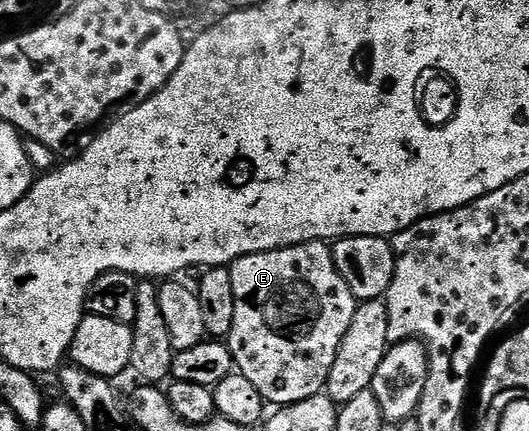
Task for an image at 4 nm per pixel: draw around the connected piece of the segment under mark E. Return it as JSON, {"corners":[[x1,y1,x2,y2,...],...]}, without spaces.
{"corners":[[295,244,289,248,246,254,230,265,234,282,234,326,226,343,235,371,247,378,272,406,297,404,325,391,338,346,342,346,342,338,346,338,346,330,350,330,350,322,354,322,358,302,342,274,338,274,334,254,330,250,308,251,312,250]]}

